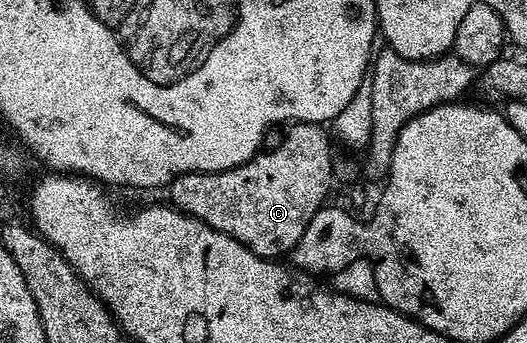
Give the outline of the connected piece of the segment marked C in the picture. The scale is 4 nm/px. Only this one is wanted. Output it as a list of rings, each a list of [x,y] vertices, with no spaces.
[[[296,121],[282,126],[276,132],[278,135],[274,134],[268,140],[267,146],[243,165],[226,171],[192,171],[177,176],[168,184],[168,202],[178,211],[211,225],[211,229],[227,233],[227,237],[249,247],[251,253],[255,253],[259,258],[280,260],[295,249],[307,229],[308,222],[321,207],[326,206],[328,199],[325,198],[328,197],[329,186],[333,183],[333,151],[329,148],[330,132],[325,130],[324,126],[316,123]]]

